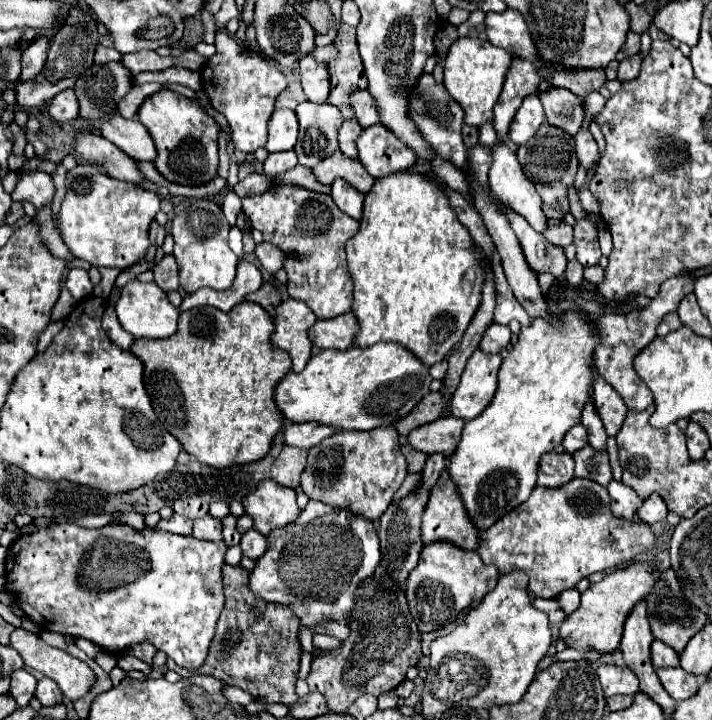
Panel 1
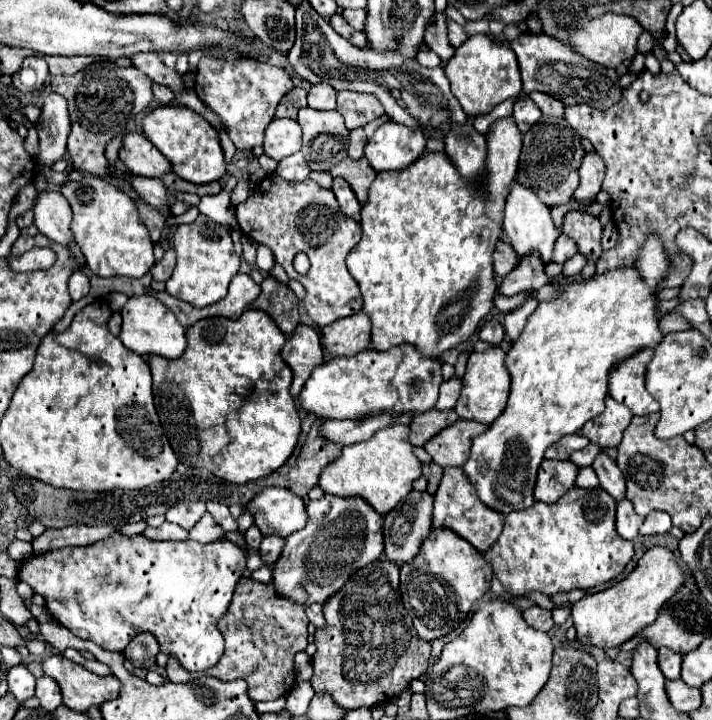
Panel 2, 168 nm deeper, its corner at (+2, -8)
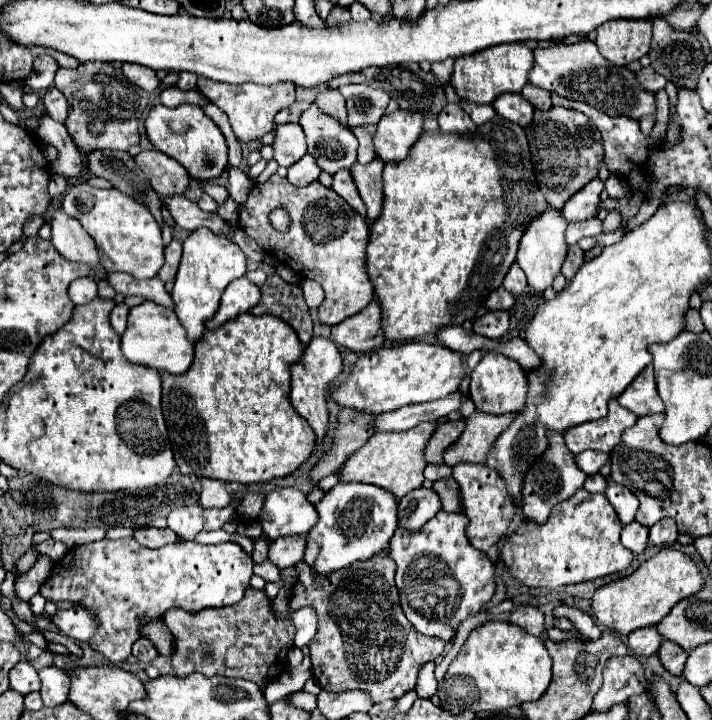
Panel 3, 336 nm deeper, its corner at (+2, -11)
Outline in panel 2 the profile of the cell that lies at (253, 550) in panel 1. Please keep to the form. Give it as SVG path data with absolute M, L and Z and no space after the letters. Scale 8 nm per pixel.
M263 537L261 541L261 547L259 547L259 553L263 557L263 561L267 563L275 563L279 559L279 553L283 551L283 545L285 545L285 539L283 537Z

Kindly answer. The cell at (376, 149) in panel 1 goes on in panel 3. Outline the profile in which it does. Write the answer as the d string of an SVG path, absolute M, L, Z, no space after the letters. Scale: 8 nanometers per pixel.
M395 110L393 114L383 116L383 120L377 124L373 138L375 156L383 162L401 162L421 134L423 116L419 112Z

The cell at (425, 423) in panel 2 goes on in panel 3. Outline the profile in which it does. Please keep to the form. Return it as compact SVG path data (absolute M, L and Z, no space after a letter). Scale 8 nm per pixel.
M445 420L437 424L435 432L431 434L427 446L425 446L425 460L431 464L441 464L441 454L447 446L451 446L463 432L465 424L463 420Z

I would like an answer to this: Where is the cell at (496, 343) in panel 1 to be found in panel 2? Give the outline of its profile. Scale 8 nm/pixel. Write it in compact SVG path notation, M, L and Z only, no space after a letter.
M495 319L485 321L485 325L479 329L479 339L481 339L481 341L487 341L487 343L491 343L491 345L501 345L503 337L505 337L505 329L503 329L503 325L501 325L499 321L495 321Z

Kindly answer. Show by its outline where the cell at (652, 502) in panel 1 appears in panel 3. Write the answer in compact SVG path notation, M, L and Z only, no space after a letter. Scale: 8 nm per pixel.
M659 520L649 528L649 546L663 546L663 544L675 544L677 542L677 528L675 520Z

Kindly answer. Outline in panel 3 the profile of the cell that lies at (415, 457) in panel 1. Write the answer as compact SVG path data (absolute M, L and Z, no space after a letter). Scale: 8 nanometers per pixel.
M451 476L433 482L433 490L439 494L445 512L459 512L459 486Z

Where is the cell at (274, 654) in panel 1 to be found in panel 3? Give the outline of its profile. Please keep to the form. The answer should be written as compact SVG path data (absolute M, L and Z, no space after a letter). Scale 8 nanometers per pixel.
M247 588L243 600L233 608L207 608L197 612L197 616L187 616L179 610L167 612L163 622L175 636L175 650L171 656L175 676L183 678L191 672L199 672L203 676L253 680L265 688L289 668L287 652L293 648L295 626L271 612L271 600L263 590Z

